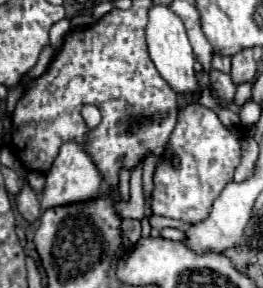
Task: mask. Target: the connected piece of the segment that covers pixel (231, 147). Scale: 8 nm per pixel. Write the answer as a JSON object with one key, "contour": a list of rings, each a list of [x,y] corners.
{"contour":[[[188,103],[178,113],[176,129],[170,135],[168,149],[154,171],[154,191],[150,197],[152,213],[180,219],[186,223],[200,223],[210,215],[214,199],[228,185],[240,163],[242,131],[230,131],[210,109]]]}

